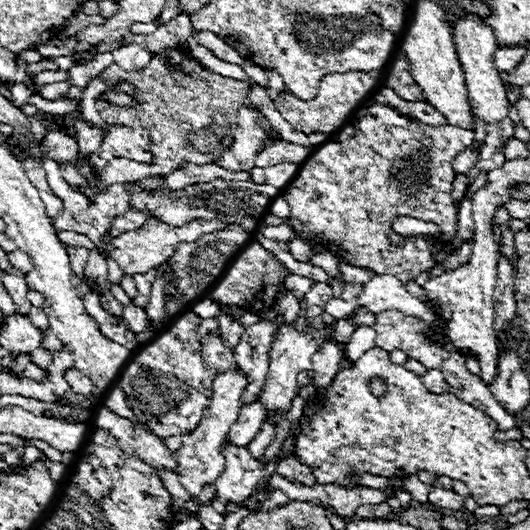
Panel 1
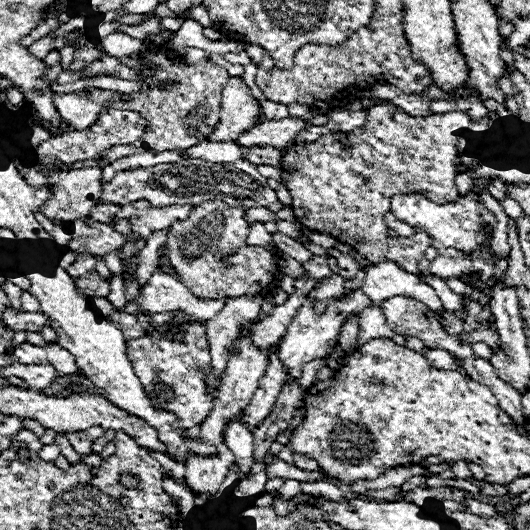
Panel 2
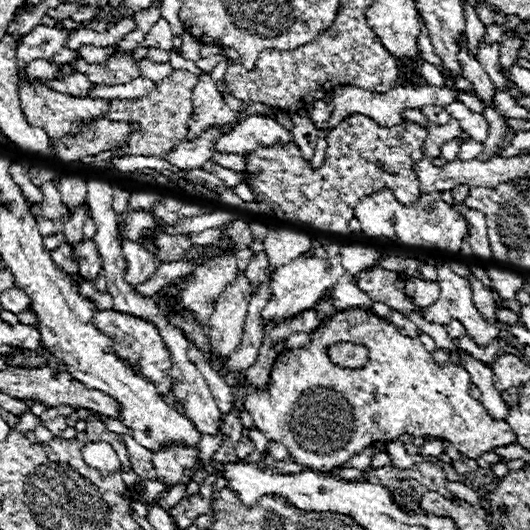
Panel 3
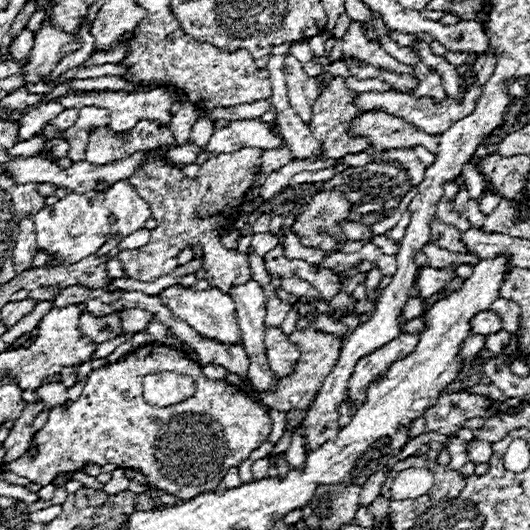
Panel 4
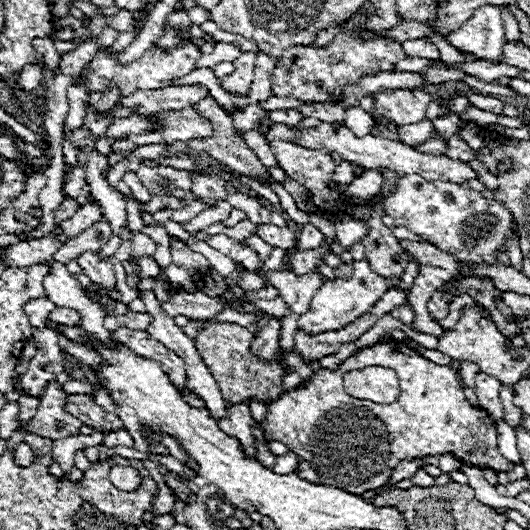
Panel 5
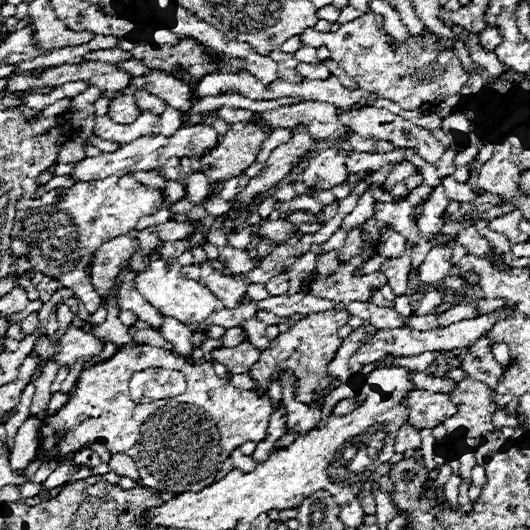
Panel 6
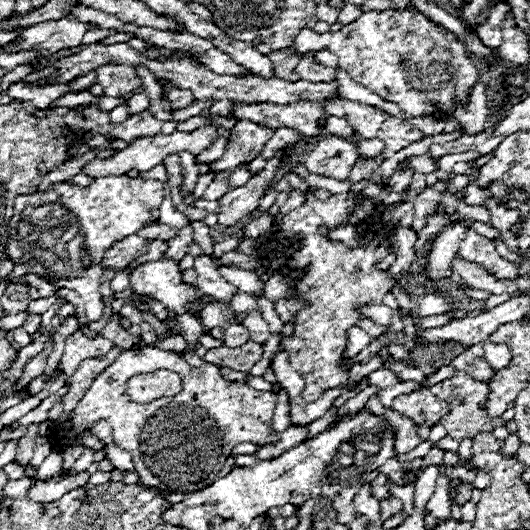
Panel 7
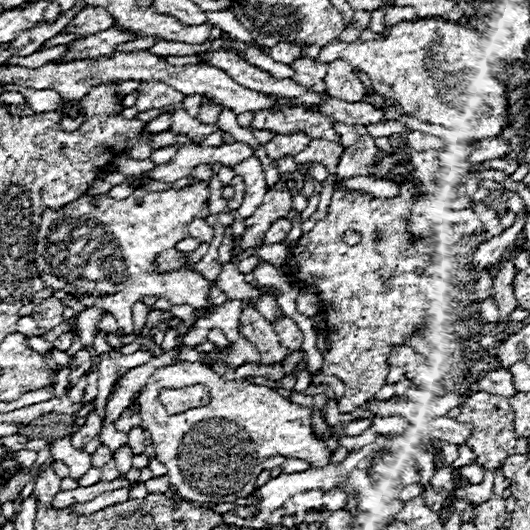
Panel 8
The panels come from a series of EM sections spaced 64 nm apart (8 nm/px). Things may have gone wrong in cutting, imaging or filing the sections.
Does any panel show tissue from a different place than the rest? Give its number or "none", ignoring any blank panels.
none

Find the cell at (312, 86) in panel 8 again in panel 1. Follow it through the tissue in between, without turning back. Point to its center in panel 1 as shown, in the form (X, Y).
(251, 136)

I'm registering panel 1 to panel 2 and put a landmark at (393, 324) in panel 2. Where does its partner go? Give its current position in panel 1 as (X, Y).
(386, 339)

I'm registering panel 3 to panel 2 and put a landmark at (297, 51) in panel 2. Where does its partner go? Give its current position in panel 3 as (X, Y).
(265, 54)

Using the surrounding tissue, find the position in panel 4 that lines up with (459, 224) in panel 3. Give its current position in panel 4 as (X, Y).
(45, 222)

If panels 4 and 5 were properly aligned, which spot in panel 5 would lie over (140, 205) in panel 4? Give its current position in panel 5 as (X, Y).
(399, 200)

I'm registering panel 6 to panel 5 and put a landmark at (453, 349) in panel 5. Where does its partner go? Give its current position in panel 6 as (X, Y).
(76, 349)

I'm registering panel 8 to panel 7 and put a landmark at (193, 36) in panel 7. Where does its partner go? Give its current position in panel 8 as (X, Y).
(220, 49)

